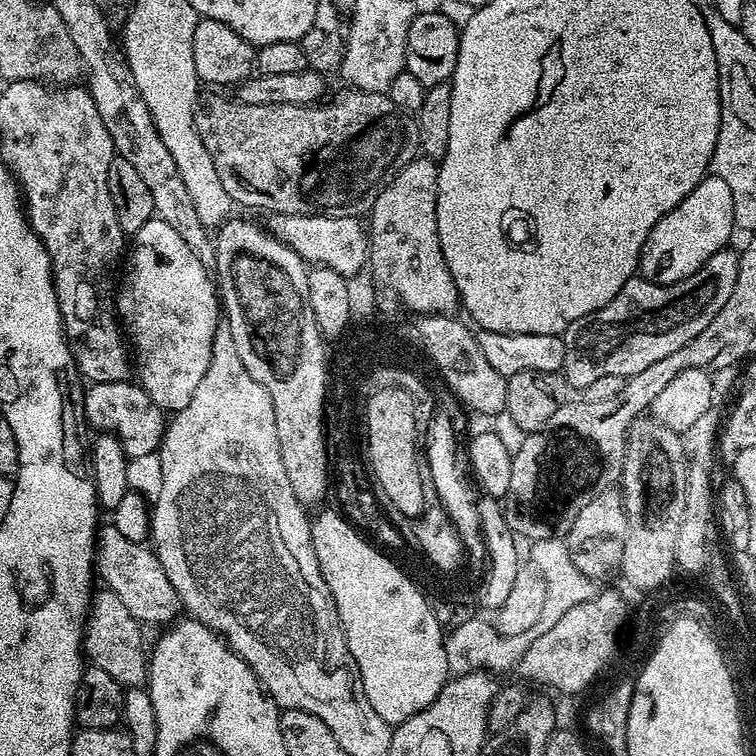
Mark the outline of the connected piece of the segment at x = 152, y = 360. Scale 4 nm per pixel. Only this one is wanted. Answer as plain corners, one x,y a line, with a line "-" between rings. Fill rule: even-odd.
153,218
150,222
146,222
146,226
142,226
142,230
134,233
130,240
130,252
131,248
132,257
128,260
128,277
125,278
124,284
122,280
122,287
115,299
116,311
122,314
123,327
130,337
131,347
134,349
135,363
136,360
140,363
140,377
138,377
140,387
146,390
146,394
150,394
153,402
164,409
165,413
175,414
181,412
188,405
198,382
202,382
202,374
206,374
206,366
210,366
210,350
214,346
214,334
216,327
222,322
222,305
218,299
218,289
209,269
202,262
198,262
194,250
190,250
190,246
186,246
186,242
182,242
178,230
174,230
174,226
166,226
166,222
162,222
159,218

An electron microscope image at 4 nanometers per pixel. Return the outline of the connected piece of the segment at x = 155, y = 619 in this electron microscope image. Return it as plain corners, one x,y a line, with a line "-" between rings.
115,526
101,527
94,568
99,579
100,576
104,579
103,587
118,594
118,602
122,602
122,606
126,606
126,610
145,625
168,626
181,615
180,596
174,586
170,586
170,578
166,578
162,562
158,562
155,551
147,543
126,538

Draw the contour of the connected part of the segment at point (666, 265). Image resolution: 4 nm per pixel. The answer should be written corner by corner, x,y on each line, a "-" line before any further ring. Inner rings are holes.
709,174
674,206
674,210
658,218
640,252
639,275
655,284
682,282
682,278
690,278
690,274
697,272
710,254
718,254
718,250
729,247
728,239
735,228
734,194
730,194
730,186
726,186
722,178

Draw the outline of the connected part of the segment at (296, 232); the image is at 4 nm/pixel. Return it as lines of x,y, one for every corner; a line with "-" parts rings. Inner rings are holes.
272,214
267,217
266,227
283,244
288,244
305,265
328,268
331,272
353,278
365,271
368,264
368,234
359,216
291,216
290,214

